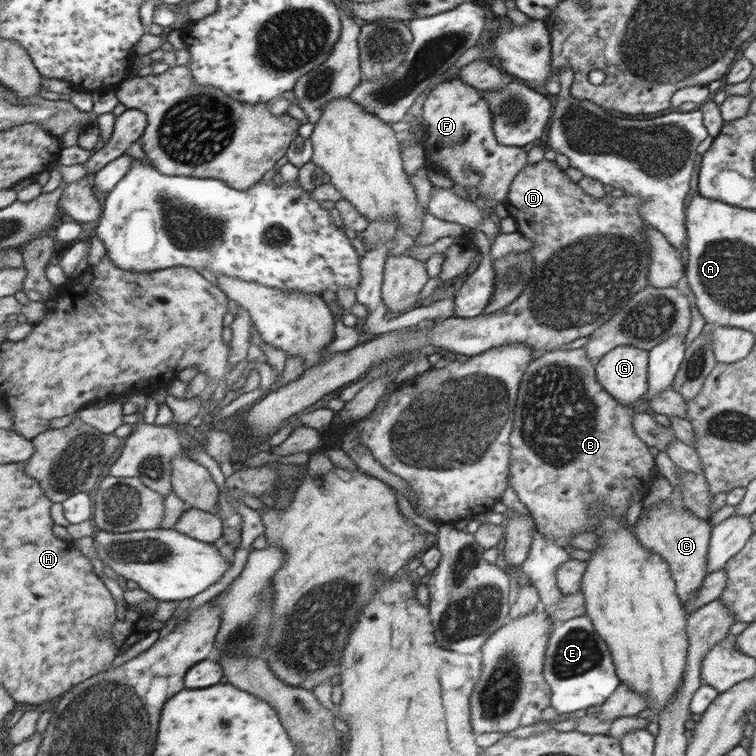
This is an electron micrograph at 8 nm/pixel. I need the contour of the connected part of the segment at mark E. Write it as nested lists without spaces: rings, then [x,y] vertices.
[[[585,614],[553,625],[544,663],[543,674],[552,692],[550,707],[559,714],[605,704],[603,700],[621,684],[607,644]]]

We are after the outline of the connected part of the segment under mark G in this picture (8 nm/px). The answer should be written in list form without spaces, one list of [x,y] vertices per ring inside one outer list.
[[[621,345],[596,360],[595,374],[603,390],[623,406],[643,402],[649,388],[649,367],[645,350]]]

